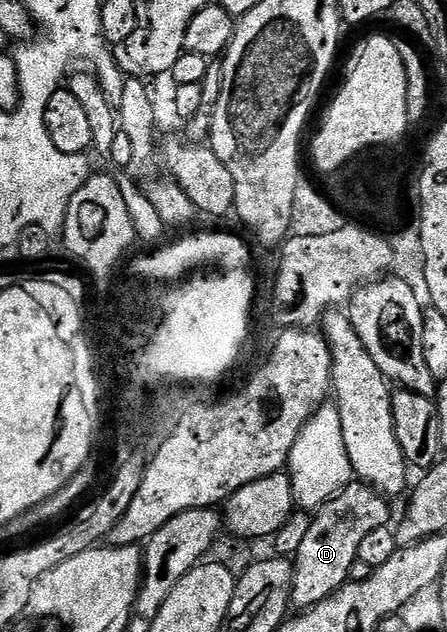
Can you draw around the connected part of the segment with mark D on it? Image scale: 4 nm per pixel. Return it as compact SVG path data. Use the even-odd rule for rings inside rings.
M353 480L315 511L310 532L302 539L302 548L294 555L292 571L292 606L307 608L329 598L339 587L349 581L348 573L355 564L362 540L374 528L389 525L389 499L379 490Z

